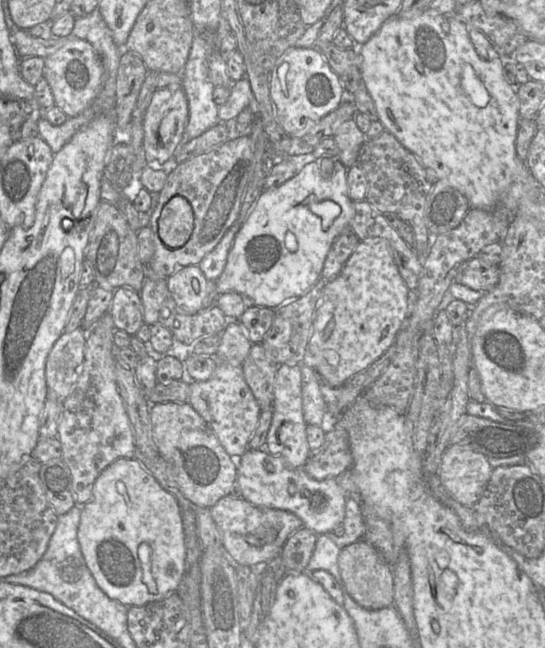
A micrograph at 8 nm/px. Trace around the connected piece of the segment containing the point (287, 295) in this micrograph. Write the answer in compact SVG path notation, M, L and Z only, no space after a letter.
M317 158L281 186L263 191L254 209L237 232L225 269L216 280L219 295L237 292L249 304L275 309L303 296L319 280L334 240L343 230L350 228L354 217L354 201L348 195L348 168L340 161L335 161L333 173L325 178L321 175L320 169L324 159Z

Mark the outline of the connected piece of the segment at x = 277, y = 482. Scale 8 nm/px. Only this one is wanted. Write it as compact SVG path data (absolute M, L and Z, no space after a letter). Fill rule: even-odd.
M247 449L236 461L235 492L246 501L262 508L294 513L302 521L303 527L317 535L330 533L342 525L348 497L339 485L338 478L315 480L302 468L288 468L283 458L269 454L265 449Z

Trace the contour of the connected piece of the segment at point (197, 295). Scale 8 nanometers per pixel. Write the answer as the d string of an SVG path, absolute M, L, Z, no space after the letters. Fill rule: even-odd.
M198 265L178 269L167 278L168 289L176 305L187 314L195 314L203 309L207 296L207 282Z

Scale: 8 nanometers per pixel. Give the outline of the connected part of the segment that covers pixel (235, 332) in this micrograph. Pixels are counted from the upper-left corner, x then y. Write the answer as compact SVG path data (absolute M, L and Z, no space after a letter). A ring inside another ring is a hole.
M230 320L222 332L215 358L218 362L242 365L250 352L251 346L252 343L242 325L238 321Z

